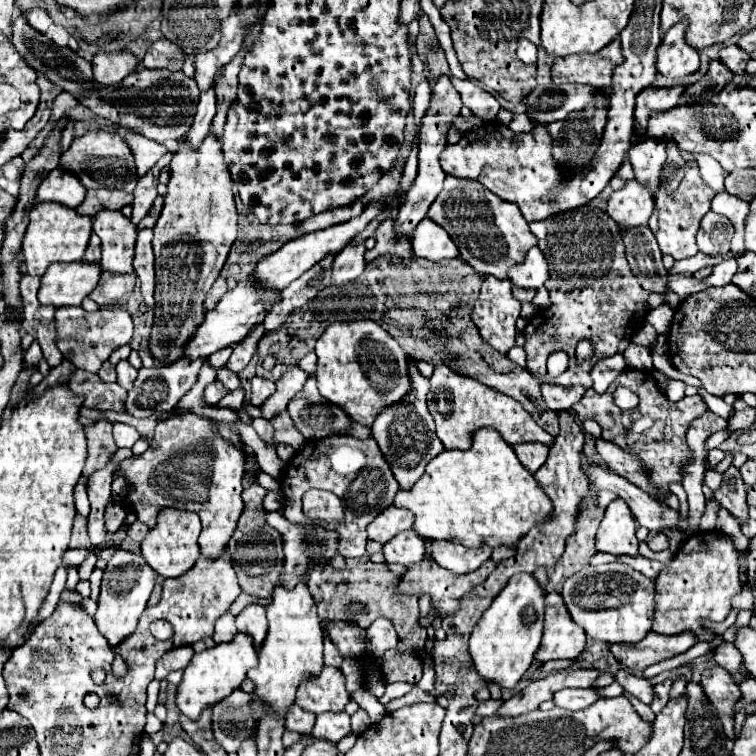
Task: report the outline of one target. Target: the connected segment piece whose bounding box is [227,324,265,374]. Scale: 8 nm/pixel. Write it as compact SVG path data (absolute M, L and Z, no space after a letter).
M259 324L259 328L253 328L253 330L249 332L247 340L243 340L243 342L237 344L237 346L233 346L233 354L231 354L229 362L227 362L229 370L233 370L235 374L239 374L239 372L249 364L249 360L251 360L253 354L255 354L257 342L259 342L259 338L261 338L263 334L265 334L265 326Z

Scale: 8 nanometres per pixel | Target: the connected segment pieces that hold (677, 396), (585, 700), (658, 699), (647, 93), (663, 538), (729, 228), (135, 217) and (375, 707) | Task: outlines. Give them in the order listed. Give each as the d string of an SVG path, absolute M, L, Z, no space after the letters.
M667 378L667 398L669 400L673 400L673 402L681 400L685 396L685 388L687 388L685 382L675 380L675 378Z
M567 688L567 690L555 692L553 702L555 706L565 710L579 710L579 708L587 708L597 698L599 698L597 688Z
M665 680L665 682L653 686L655 698L653 698L653 702L651 702L649 706L651 706L651 710L653 710L655 714L659 714L659 712L663 710L663 706L667 704L667 700L669 700L669 688L671 688L671 680Z
M647 86L643 92L639 92L637 104L635 104L635 122L641 132L639 132L639 138L635 138L635 140L645 138L645 126L647 126L649 114L651 112L667 112L669 108L677 106L683 92L685 92L685 86L671 86L671 88Z
M659 532L659 534L655 534L655 536L653 536L653 538L647 542L647 546L649 546L653 552L665 550L665 548L669 548L669 538L667 538L667 534Z
M709 210L701 220L701 230L697 234L697 246L707 256L727 254L733 232L735 228L727 216Z
M167 152L143 178L139 178L139 182L137 182L137 186L135 186L135 192L133 192L135 200L133 200L133 204L131 204L133 212L131 212L131 218L129 218L133 224L139 224L141 218L143 218L143 216L147 214L147 210L151 208L151 204L153 204L153 200L155 200L155 196L157 196L157 182L159 182L157 178L159 178L159 172L169 166L171 156L173 156L173 152Z
M361 688L361 690L353 692L353 694L351 694L351 698L353 698L361 708L365 708L365 710L367 710L367 714L369 714L371 722L381 720L381 718L387 714L385 706L383 706L383 704L381 704L373 694L369 694L365 688Z

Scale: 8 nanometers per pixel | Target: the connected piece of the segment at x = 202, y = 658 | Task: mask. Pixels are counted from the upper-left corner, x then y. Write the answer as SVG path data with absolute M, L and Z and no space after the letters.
M241 632L235 634L235 640L227 644L215 644L209 650L203 650L201 654L195 654L191 658L191 664L183 672L183 680L177 690L177 706L179 710L189 716L191 720L197 720L201 710L223 700L233 690L241 686L245 680L245 674L249 668L257 664L257 652L255 644L251 644L251 636L243 636Z

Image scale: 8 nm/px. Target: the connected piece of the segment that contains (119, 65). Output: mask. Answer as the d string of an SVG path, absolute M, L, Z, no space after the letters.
M129 50L119 52L97 52L91 60L93 78L103 86L119 84L127 74L137 68L137 56Z

